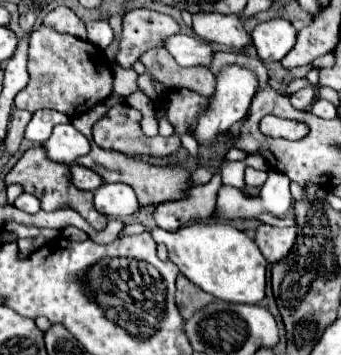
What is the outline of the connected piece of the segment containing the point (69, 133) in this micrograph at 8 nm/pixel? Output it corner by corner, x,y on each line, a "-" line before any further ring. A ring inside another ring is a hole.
67,122
53,128
53,134
43,144
43,148
49,160
69,166
79,156
89,152
89,140
73,124

